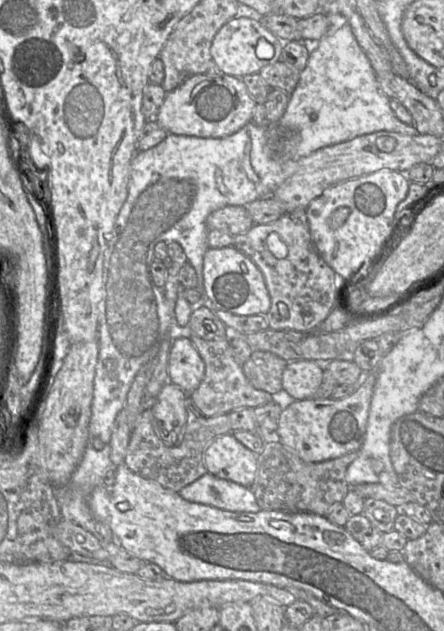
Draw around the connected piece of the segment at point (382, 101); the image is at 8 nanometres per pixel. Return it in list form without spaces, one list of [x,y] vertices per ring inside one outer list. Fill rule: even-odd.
[[[330,22],[329,32],[320,39],[317,43],[311,46],[311,52],[308,59],[308,63],[304,70],[300,74],[299,82],[295,90],[290,94],[290,100],[287,106],[287,109],[284,115],[280,120],[276,122],[267,122],[263,125],[256,125],[252,121],[242,127],[236,133],[221,137],[221,138],[200,138],[196,136],[186,136],[186,135],[176,135],[168,133],[165,139],[157,144],[156,146],[145,150],[138,151],[132,161],[130,166],[130,178],[128,182],[128,195],[126,201],[124,202],[116,220],[114,223],[114,228],[111,233],[109,233],[109,241],[107,244],[107,249],[104,256],[104,267],[103,267],[103,283],[102,283],[102,293],[103,299],[99,303],[99,327],[98,327],[98,360],[95,368],[94,376],[94,388],[93,388],[93,399],[91,404],[91,418],[88,427],[88,443],[84,451],[83,457],[76,470],[71,476],[70,481],[62,486],[56,487],[54,489],[54,495],[57,499],[62,518],[64,520],[70,521],[84,530],[93,534],[99,541],[101,541],[101,536],[97,534],[97,521],[92,515],[89,508],[89,497],[92,491],[99,485],[104,484],[104,477],[110,469],[114,469],[114,466],[110,460],[110,440],[112,435],[112,429],[114,425],[115,418],[117,414],[125,407],[125,402],[129,389],[134,381],[135,376],[138,371],[149,361],[151,361],[159,351],[160,345],[165,338],[168,338],[168,331],[171,325],[174,322],[174,308],[170,308],[168,302],[164,296],[164,290],[157,287],[152,280],[150,267],[154,259],[154,248],[155,245],[164,241],[166,243],[178,242],[187,257],[187,261],[193,266],[197,274],[197,287],[196,289],[200,292],[201,297],[204,300],[210,300],[204,289],[204,279],[203,279],[203,259],[205,252],[210,248],[208,246],[208,227],[206,220],[208,216],[225,206],[246,206],[250,202],[261,198],[270,198],[273,197],[274,191],[298,169],[298,160],[300,158],[309,156],[318,149],[349,141],[358,136],[365,134],[370,134],[378,131],[388,131],[395,132],[403,135],[416,135],[418,134],[414,125],[407,125],[401,122],[395,113],[393,112],[390,106],[390,98],[383,92],[377,74],[375,73],[371,62],[363,49],[358,44],[351,26],[347,23],[337,30],[332,30],[332,25]],[[94,437],[99,437],[105,444],[102,450],[95,450],[93,447]]]

